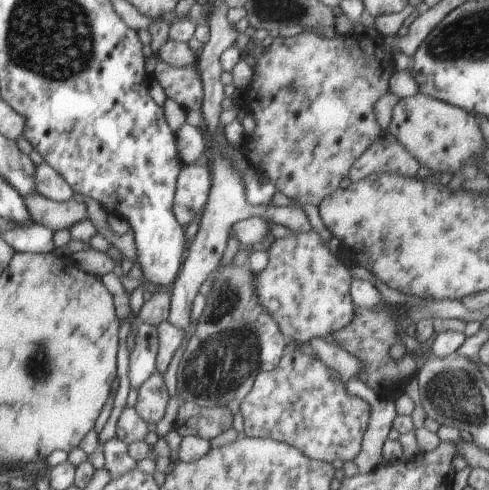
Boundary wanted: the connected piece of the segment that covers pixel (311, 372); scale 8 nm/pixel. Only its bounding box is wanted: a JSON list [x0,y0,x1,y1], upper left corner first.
[240,349,371,464]

